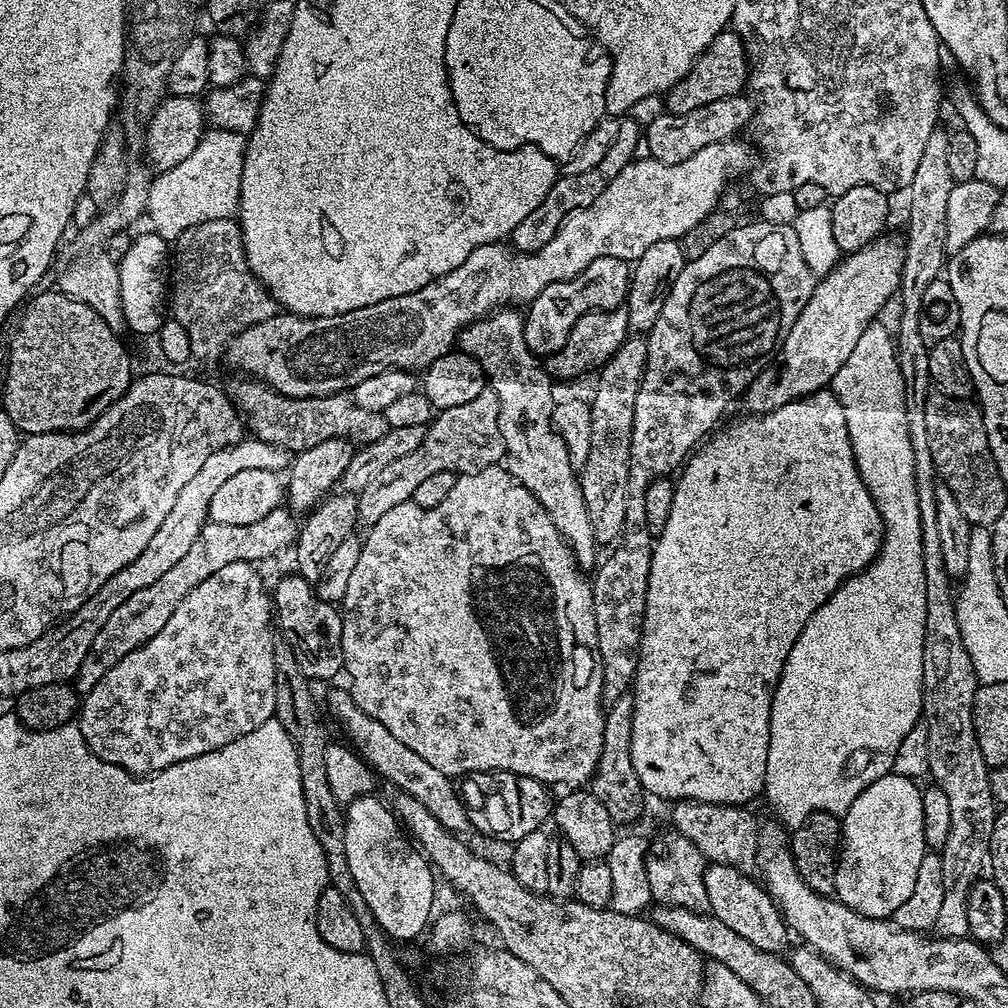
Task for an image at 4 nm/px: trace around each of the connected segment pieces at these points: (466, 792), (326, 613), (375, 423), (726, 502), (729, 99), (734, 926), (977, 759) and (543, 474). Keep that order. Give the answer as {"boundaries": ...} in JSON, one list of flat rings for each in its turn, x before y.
{"boundaries":[[[471,772,459,781,458,791,469,825,488,836,497,836,500,840,508,840,507,842,515,842,526,838,526,834,541,831,545,827,544,819,547,816,549,819,554,812,554,796,548,793,551,792,549,785,513,772]],[[298,574,284,576,273,587,270,599,274,605,274,620,284,631,283,639,292,648,298,666,309,681,332,680,341,675,344,667,342,658,342,622,344,617,335,603,324,600,309,581]],[[240,378,240,381,230,388,230,395,255,439,270,442,274,446,284,448,290,454,310,450,310,446,318,446,320,442,332,438,351,440,356,446,373,444,389,430,383,412,362,410,362,406,352,401,351,395,348,394,294,398,283,396,261,381]],[[832,391,811,392,801,400,778,406,778,410,773,412,745,417,729,428,713,431,688,457,679,473,680,480,675,481,666,528,655,537,652,546,640,657,636,679,630,688,634,698,630,758,634,758,634,774,638,774,638,782,642,782,645,793,667,802,697,800,707,804,748,806,756,795,759,797,763,793,766,754,770,750,770,706,774,702,774,690,786,658,814,610,829,600,834,590,838,590,849,576,868,567,876,559,884,541,884,523,878,514,878,506,874,506,874,498,870,498,870,490,866,490,866,482,862,482,858,474,850,434,846,430,846,414,842,410,842,402,838,402]],[[747,95,727,96,718,102,710,102,710,106,698,106,696,110,681,116,671,112,661,111,661,116,656,116,646,124,646,148,647,155,658,162,673,164,674,162,686,162,690,154,698,154,702,146,721,144,724,140,731,140,739,128,747,129,754,115,754,104]],[[708,865,708,869,704,871,704,881,706,882,706,896,710,898,711,915,716,916,718,922,730,926,730,930,742,934,746,942,754,942,758,950,783,953,785,951,783,948,789,947,790,929,784,923,784,917,780,915,776,901,768,895,768,889,757,883,755,879,752,881,748,875,747,871,734,866]],[[951,583,946,585,946,602,942,606,930,606,930,592,926,592,926,622,924,623,924,711,922,722,928,727,930,734,930,766,928,767,935,787,946,793,950,802,950,834,943,848,939,849,942,862,942,907,938,913,938,922,934,932,940,938,964,938,968,936,966,922,966,902,968,892,976,883,980,872,985,871,986,861,990,856,992,846,992,831,996,821,998,805,992,797,992,778,987,762,982,758,982,750,974,734,974,718,972,703,978,687,976,671,972,665,970,654,962,642,962,634,956,617,956,602,954,588]],[[506,307,474,321,461,330,458,348,478,361,487,383,498,398,498,430,504,439,509,474,526,486,526,490,538,498,542,510,550,514,550,522,554,522,558,534,564,536,577,566,581,570,595,569,598,545,580,489,578,470,570,462,570,454,562,438,552,427,554,381,544,371,543,363,526,346,523,315]]]}

